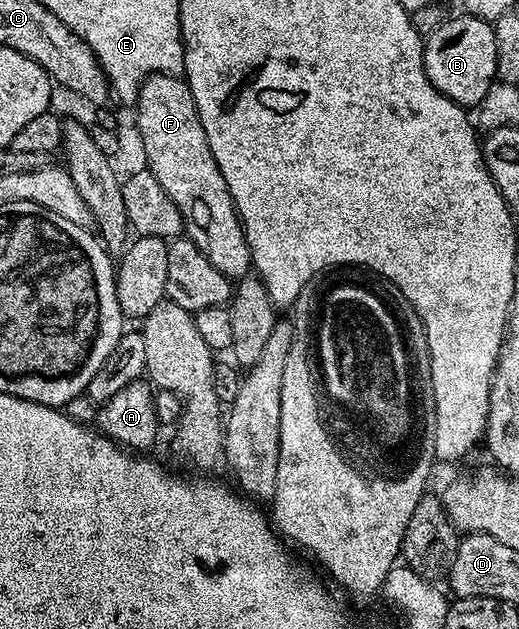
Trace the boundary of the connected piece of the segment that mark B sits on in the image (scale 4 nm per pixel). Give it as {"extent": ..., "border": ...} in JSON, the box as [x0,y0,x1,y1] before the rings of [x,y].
{"extent":[424,16,496,108],"border":[[[471,16],[463,17],[449,17],[448,21],[442,24],[442,28],[438,28],[438,32],[427,35],[424,43],[424,67],[426,76],[438,92],[442,92],[459,106],[476,108],[479,107],[492,83],[496,81],[496,31],[493,23],[483,22],[480,18]]]}

